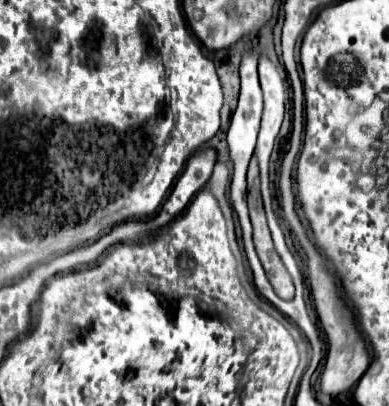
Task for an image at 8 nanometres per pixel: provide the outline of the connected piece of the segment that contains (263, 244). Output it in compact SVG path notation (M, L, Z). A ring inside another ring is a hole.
M253 156L247 172L247 190L249 190L249 214L251 214L251 224L253 224L253 242L259 254L259 260L267 272L269 282L273 284L273 290L277 296L283 296L285 300L291 300L295 286L293 280L281 262L279 254L275 252L271 232L267 228L267 216L263 212L263 200L259 196L259 164Z

